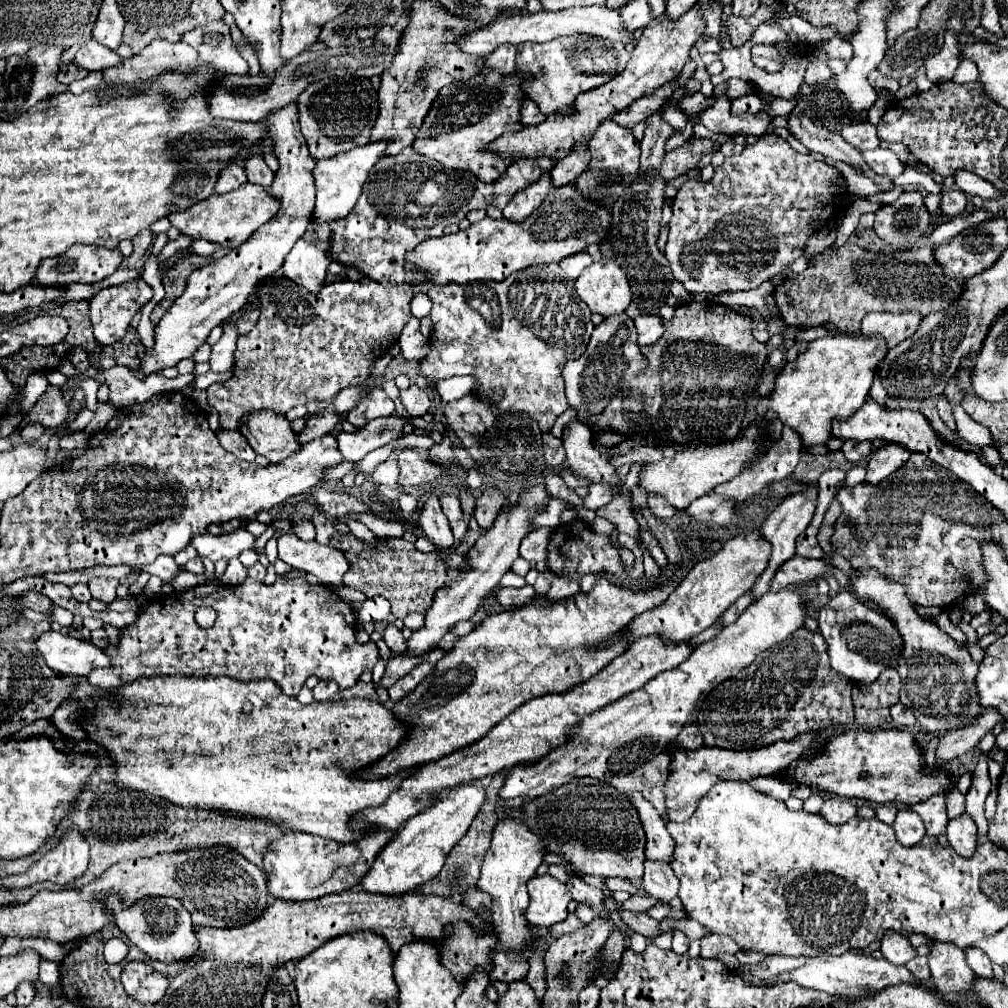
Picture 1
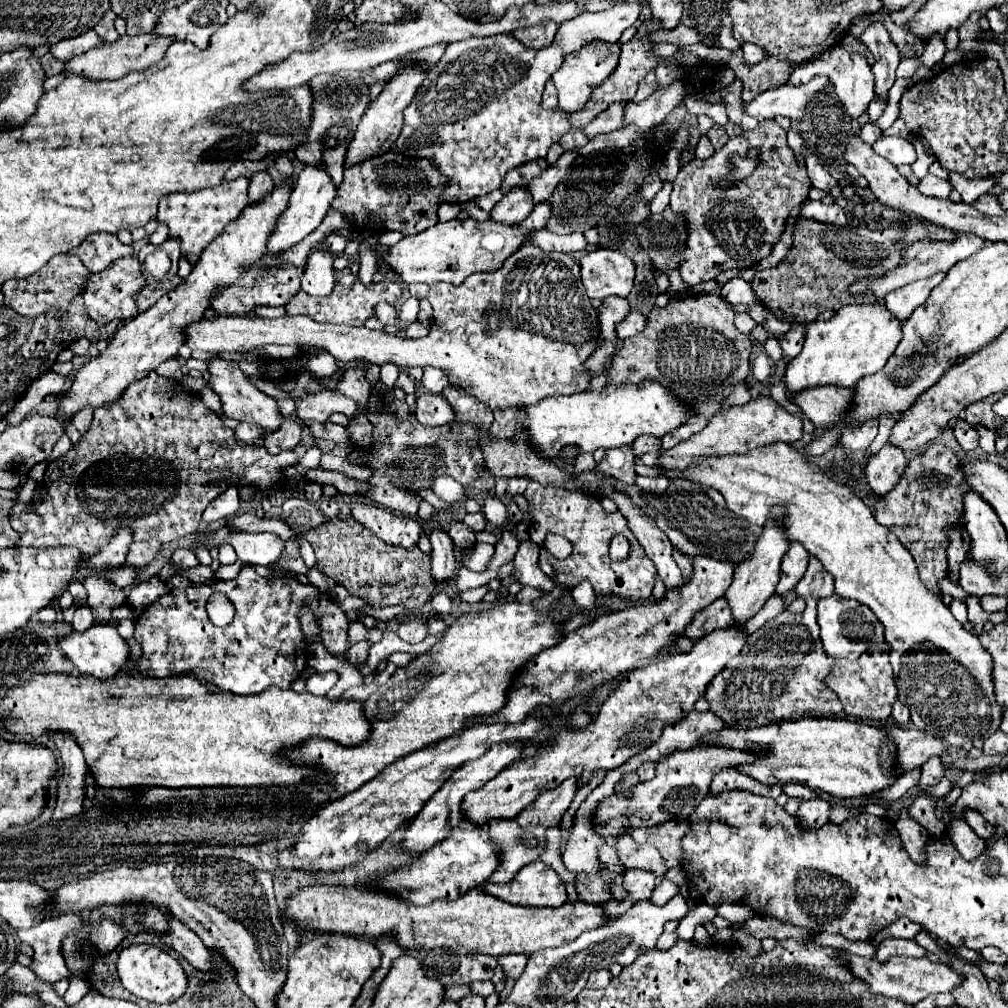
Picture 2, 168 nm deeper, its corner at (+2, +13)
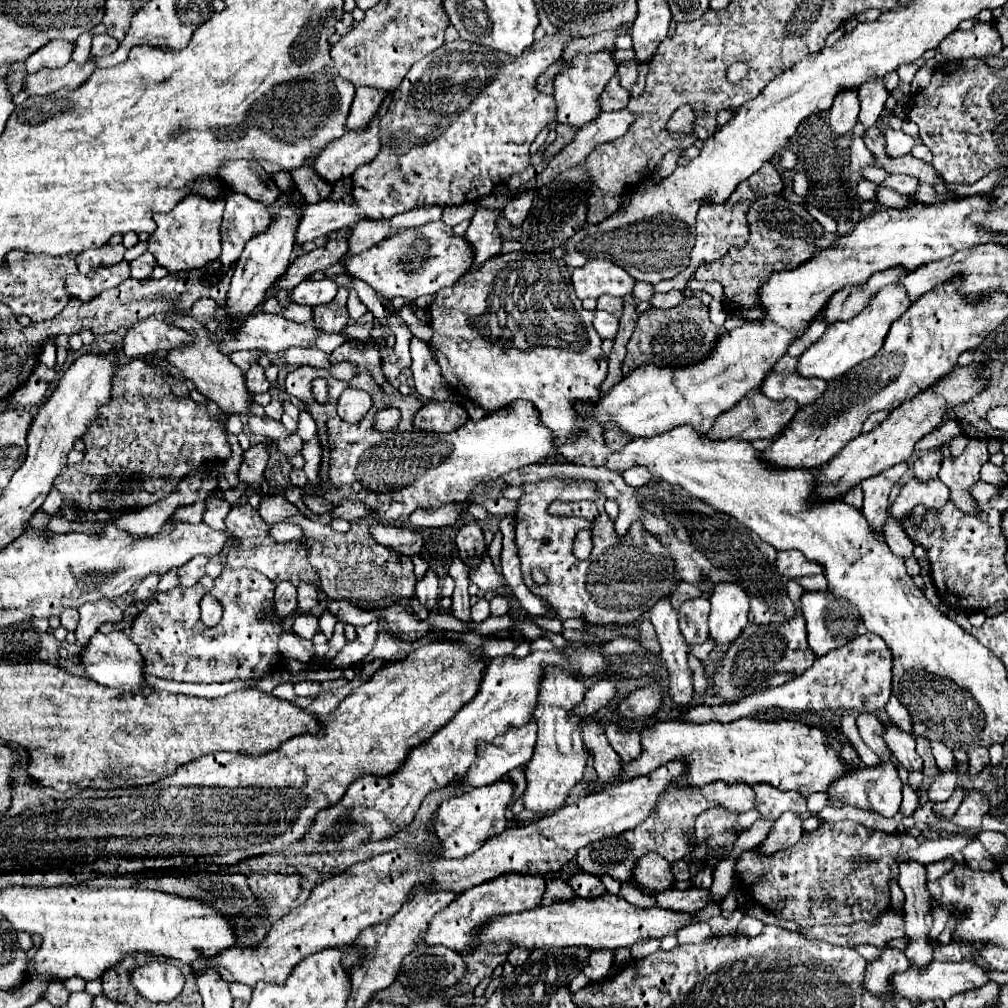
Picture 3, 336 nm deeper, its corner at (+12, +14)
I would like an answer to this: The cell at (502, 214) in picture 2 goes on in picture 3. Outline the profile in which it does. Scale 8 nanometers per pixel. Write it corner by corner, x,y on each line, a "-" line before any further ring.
478,208
476,216
470,220
470,226
466,230
466,242
472,246
474,262
472,270
482,268
482,264
496,256
496,252
502,246
500,232
496,228
496,218
502,216
502,210
484,210

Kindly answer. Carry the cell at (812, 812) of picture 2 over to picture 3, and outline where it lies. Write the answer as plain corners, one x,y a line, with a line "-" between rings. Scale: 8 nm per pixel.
786,812
786,816
780,816
774,826
770,828
766,840
758,846
758,856
772,856
778,850
790,848
794,846
802,836
802,820
800,816
790,816
790,812

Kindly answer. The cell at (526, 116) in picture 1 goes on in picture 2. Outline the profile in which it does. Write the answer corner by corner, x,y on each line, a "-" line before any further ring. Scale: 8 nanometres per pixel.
552,81
546,83
546,89
542,93
542,103
540,103
544,109
556,109
558,107
558,97
556,97
556,89
552,85

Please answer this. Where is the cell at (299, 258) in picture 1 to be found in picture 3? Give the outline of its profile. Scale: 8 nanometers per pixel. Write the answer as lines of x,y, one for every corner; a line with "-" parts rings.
330,278
322,280
304,280
294,288
292,300
296,304
306,304
306,306
318,306
318,304
328,304
334,300
338,292
338,286

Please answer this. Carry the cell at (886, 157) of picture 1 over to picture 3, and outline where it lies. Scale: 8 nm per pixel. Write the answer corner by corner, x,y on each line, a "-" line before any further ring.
886,130
886,152
890,156
904,156
918,144
916,138
904,134
902,130

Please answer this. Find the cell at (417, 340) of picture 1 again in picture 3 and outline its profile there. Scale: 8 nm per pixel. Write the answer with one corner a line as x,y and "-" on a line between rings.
412,338
410,356
412,356
410,370
414,376
414,386
416,386
416,392
424,400
434,400
434,402
444,402
444,400
458,402
460,400
444,382
440,368
438,368
438,362
432,358
426,342

